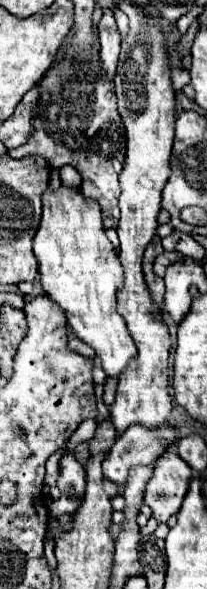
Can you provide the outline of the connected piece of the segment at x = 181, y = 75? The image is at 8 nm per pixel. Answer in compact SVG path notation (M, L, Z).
M171 68L171 82L175 90L181 90L189 82L189 72L183 68Z

